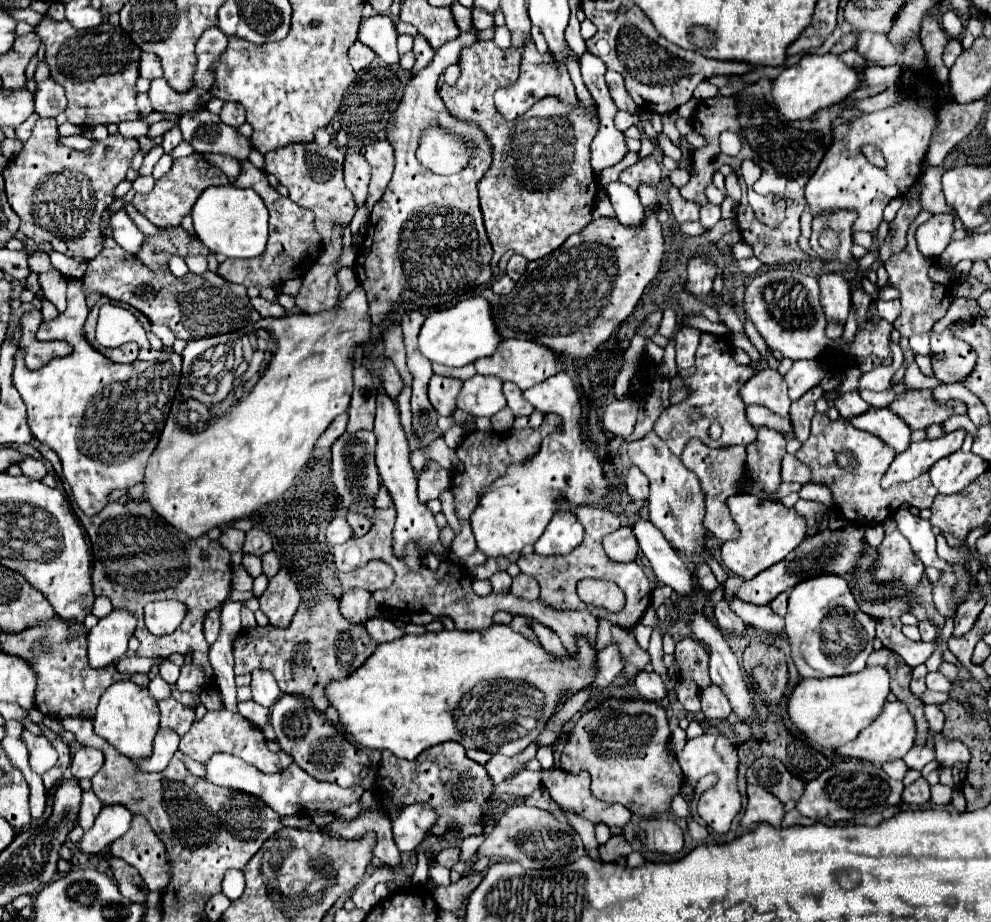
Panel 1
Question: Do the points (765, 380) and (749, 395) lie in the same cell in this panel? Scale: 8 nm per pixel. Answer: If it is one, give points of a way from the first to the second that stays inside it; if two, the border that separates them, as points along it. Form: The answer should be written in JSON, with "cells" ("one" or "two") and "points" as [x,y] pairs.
{"cells":"one","points":[[753,384]]}

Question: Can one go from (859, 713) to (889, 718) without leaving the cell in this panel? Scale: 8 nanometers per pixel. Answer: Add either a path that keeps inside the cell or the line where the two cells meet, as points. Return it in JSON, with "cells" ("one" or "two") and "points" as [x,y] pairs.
{"cells":"two","points":[[833,753],[839,746],[844,746],[847,742],[854,740],[869,724],[872,724],[879,717],[883,706],[888,702]]}

